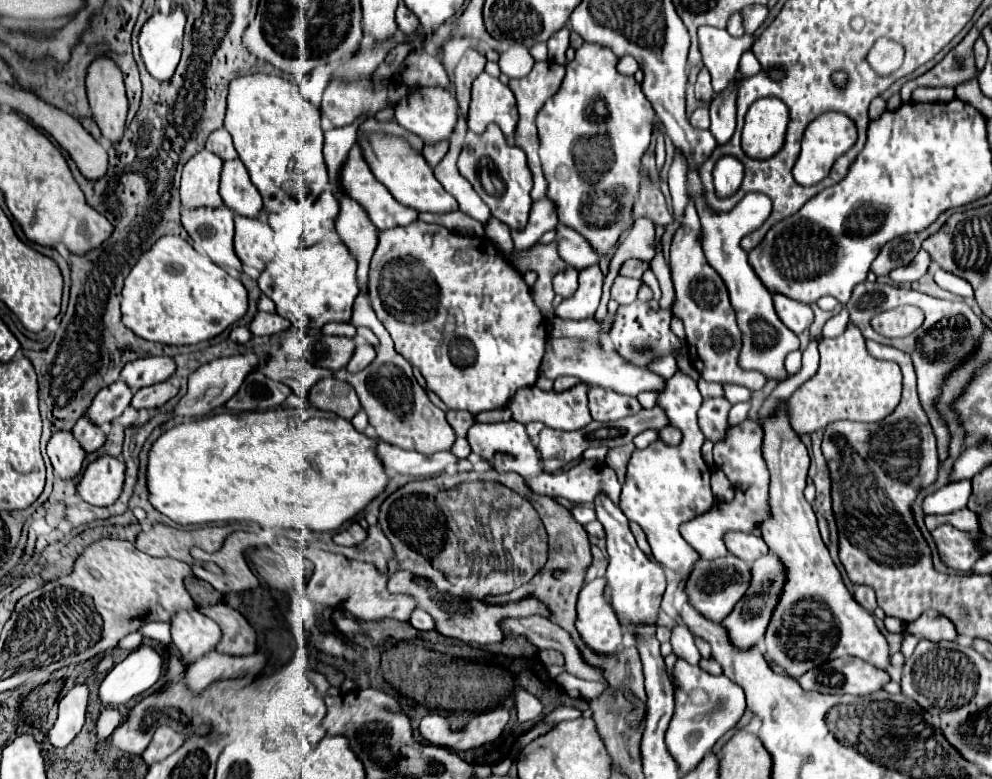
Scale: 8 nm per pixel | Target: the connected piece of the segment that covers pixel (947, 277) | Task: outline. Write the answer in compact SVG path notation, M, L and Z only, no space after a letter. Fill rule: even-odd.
M936 269L934 281L936 281L942 289L946 289L946 291L950 291L950 293L954 293L954 295L960 295L960 297L964 297L964 299L974 299L972 285L970 285L968 281L952 275L952 273L946 273L944 269Z

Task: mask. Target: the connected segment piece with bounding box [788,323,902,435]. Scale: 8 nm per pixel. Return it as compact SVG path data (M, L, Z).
M848 323L842 335L822 337L818 341L818 373L788 399L790 423L798 435L824 429L828 423L838 419L876 423L896 409L902 393L900 367L896 363L876 361L872 355L868 355L865 340L860 329L854 323Z

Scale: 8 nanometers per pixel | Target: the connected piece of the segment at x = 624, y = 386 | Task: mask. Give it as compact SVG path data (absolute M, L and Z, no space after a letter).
M549 336L548 343L546 343L546 357L542 361L542 369L540 369L540 375L548 377L548 379L556 379L560 375L574 375L578 377L580 381L586 381L588 385L600 385L604 389L612 389L616 393L622 393L622 395L638 395L642 391L656 391L656 393L662 393L664 391L666 380L662 379L660 375L656 375L652 371L638 368L631 363L625 362L616 351L604 351L598 343L588 343L588 341L574 341L574 339L568 339L568 337L556 337Z

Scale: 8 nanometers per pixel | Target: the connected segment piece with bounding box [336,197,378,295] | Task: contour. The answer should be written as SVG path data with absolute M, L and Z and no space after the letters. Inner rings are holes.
M338 197L338 201L340 213L336 217L336 231L358 263L358 289L362 291L362 295L366 295L368 265L378 243L378 229L374 229L374 225L366 221L366 213L362 213L362 209L354 205L354 201L342 201L342 197Z

